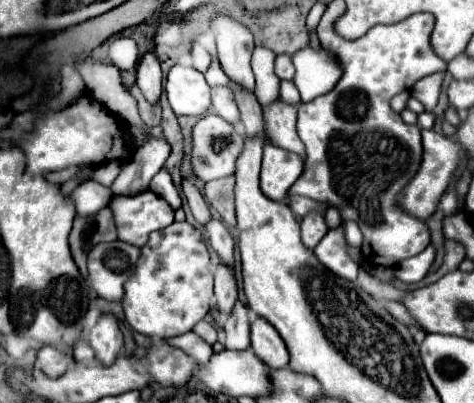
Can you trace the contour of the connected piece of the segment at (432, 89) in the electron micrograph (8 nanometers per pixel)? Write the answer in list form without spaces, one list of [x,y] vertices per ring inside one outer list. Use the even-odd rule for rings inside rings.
[[[435,73],[435,75],[429,75],[429,77],[419,79],[419,81],[413,85],[411,95],[423,103],[425,111],[433,111],[433,109],[435,109],[437,99],[439,99],[441,79],[443,79],[443,73]]]

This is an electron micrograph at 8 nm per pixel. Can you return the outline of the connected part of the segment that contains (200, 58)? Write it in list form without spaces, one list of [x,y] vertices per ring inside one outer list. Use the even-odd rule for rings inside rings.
[[[193,41],[193,49],[191,49],[191,55],[193,57],[193,63],[198,71],[203,71],[209,67],[209,53],[202,51],[197,41]]]

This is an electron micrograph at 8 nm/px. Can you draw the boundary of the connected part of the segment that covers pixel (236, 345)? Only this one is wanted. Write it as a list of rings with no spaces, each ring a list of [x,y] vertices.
[[[239,299],[225,319],[225,335],[227,349],[249,349],[249,307]]]

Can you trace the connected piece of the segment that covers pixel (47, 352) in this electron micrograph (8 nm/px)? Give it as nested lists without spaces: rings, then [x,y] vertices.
[[[41,347],[35,359],[35,371],[45,373],[51,379],[57,379],[57,375],[63,375],[69,363],[71,363],[71,355],[65,355],[55,347]]]

